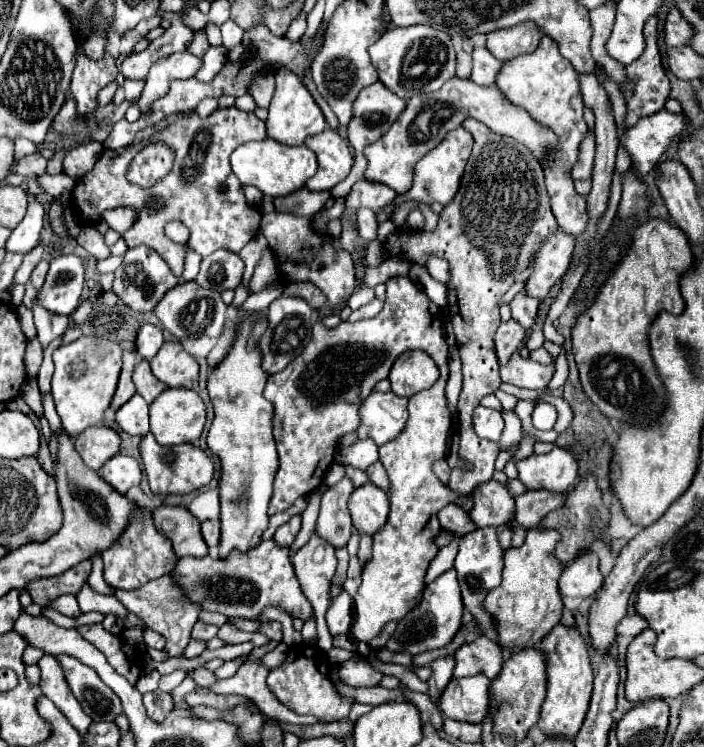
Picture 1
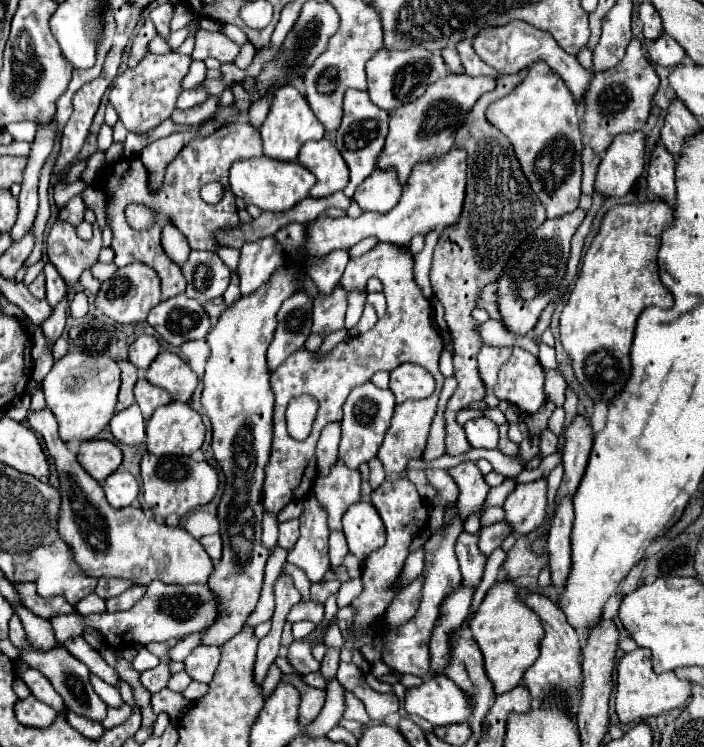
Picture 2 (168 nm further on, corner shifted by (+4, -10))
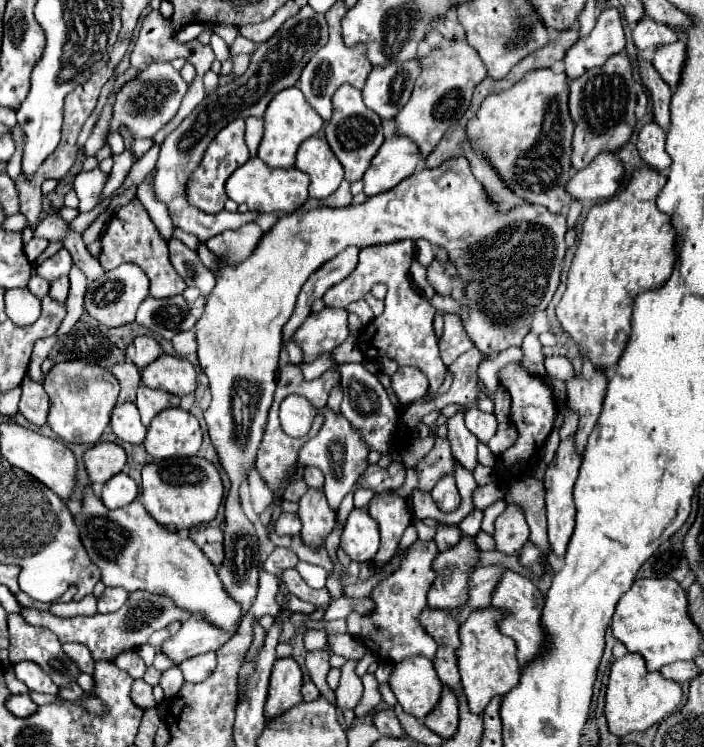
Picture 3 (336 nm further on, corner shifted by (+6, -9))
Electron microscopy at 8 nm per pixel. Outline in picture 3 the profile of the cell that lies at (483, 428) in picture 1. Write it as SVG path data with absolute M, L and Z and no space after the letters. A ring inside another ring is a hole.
M471 407L467 413L465 413L465 425L467 429L481 441L481 443L487 443L495 431L497 431L497 419L495 415L489 415L489 413L483 413L479 411L477 407Z

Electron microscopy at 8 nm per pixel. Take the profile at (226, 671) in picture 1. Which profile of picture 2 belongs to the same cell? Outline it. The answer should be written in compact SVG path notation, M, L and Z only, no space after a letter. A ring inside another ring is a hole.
M192 681L192 683L181 693L187 700L193 702L207 693L207 684Z

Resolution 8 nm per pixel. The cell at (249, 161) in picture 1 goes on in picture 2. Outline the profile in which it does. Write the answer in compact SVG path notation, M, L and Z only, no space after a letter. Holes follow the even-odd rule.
M265 156L253 160L239 160L233 164L229 174L229 186L237 198L245 200L245 204L255 204L261 210L269 212L285 212L293 208L297 202L309 196L313 184L315 176L299 162L277 162Z

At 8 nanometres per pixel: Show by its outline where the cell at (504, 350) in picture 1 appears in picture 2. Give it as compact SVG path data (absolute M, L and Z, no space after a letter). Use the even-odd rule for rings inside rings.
M483 346L477 354L477 370L479 376L487 388L487 392L493 392L493 386L497 382L497 372L499 368L509 360L511 348L493 348L493 346Z

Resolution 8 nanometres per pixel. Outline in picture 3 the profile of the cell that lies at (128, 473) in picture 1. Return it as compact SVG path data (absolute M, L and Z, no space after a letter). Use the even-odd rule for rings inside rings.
M127 473L111 477L101 491L101 501L109 509L119 509L123 505L129 505L135 497L137 497L137 483Z

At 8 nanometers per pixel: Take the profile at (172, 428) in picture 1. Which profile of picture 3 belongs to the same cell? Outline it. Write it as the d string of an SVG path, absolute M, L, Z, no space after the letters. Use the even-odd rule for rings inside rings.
M169 407L151 421L143 445L155 459L191 457L201 447L201 435L201 425L189 411Z

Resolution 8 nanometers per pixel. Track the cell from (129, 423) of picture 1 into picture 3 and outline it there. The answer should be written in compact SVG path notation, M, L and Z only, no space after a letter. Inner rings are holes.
M123 403L113 409L111 429L119 439L133 443L133 445L143 443L145 439L145 425L139 419L139 411L135 403Z

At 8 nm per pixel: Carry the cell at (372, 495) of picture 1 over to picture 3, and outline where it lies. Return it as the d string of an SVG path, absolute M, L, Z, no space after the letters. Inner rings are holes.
M353 509L347 517L343 535L341 535L341 549L357 561L365 563L371 561L379 549L379 525L371 519L367 509Z

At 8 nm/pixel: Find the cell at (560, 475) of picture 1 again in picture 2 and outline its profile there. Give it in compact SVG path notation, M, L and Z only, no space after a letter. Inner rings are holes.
M539 478L529 484L517 486L505 500L505 522L511 526L513 536L527 536L537 530L545 518L547 508L547 482Z

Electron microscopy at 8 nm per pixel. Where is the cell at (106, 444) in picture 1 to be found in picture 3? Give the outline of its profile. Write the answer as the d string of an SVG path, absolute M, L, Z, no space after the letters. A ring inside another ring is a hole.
M95 443L83 453L85 471L91 479L91 483L103 485L113 475L121 473L125 467L127 455L121 445L117 443Z

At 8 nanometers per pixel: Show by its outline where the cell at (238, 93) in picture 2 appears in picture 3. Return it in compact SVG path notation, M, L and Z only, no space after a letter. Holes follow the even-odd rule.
M211 35L211 47L213 47L213 51L215 51L215 57L223 63L223 61L227 61L227 59L231 59L231 53L229 53L229 49L227 49L227 43L219 37L219 35Z

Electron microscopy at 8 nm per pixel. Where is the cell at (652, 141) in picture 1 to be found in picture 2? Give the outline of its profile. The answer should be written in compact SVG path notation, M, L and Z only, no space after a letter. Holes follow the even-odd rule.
M625 134L617 136L613 144L603 154L597 176L595 176L595 192L605 198L625 196L645 168L645 134Z

